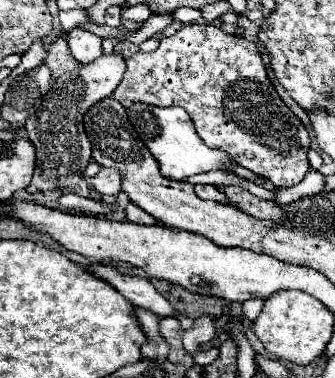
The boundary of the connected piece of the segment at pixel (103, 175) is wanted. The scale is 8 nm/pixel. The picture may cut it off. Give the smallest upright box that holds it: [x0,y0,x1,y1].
[88,168,122,194]

